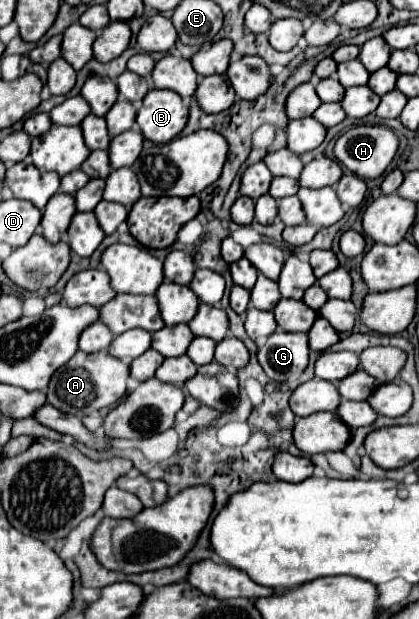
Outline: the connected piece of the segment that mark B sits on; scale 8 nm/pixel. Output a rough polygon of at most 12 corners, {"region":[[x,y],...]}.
{"region":[[152,89],[136,123],[152,143],[178,137],[188,121],[178,93]]}

